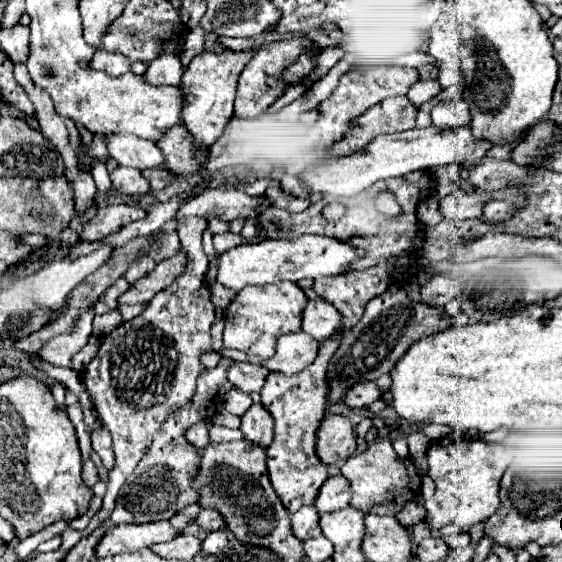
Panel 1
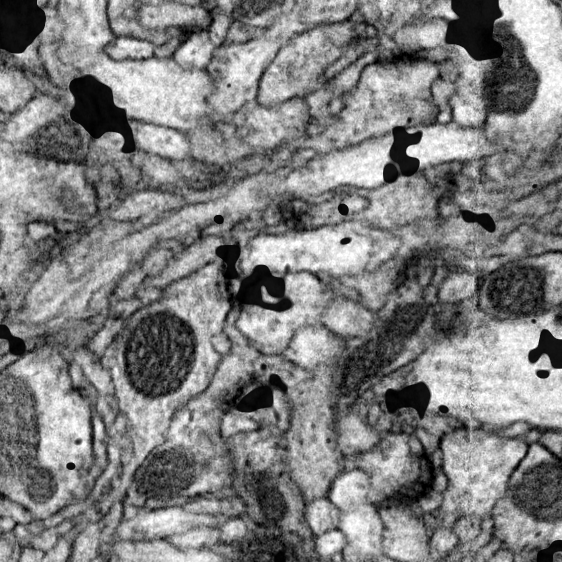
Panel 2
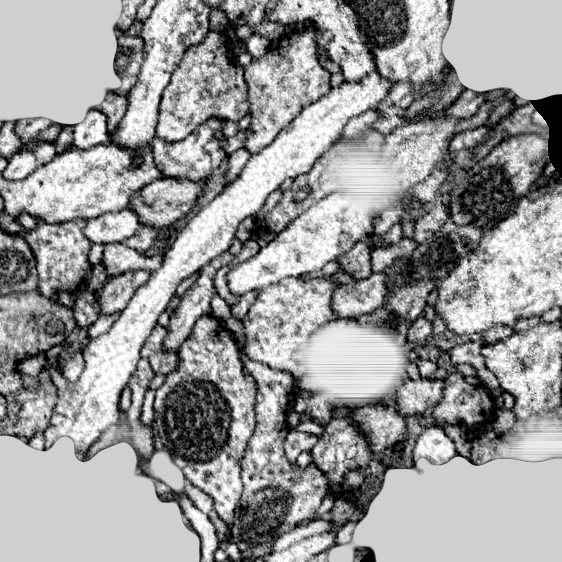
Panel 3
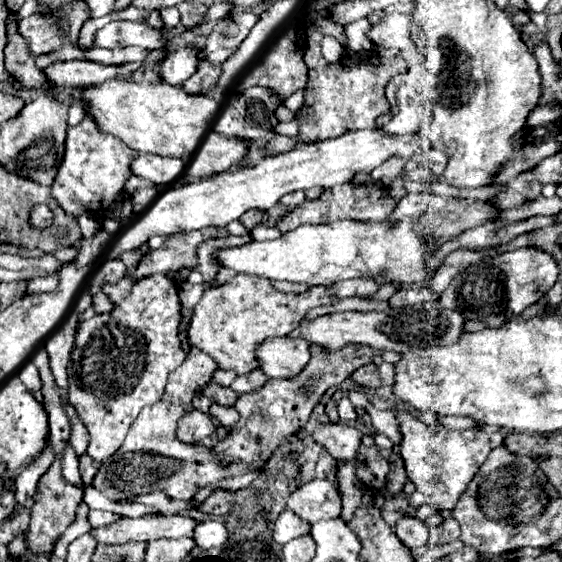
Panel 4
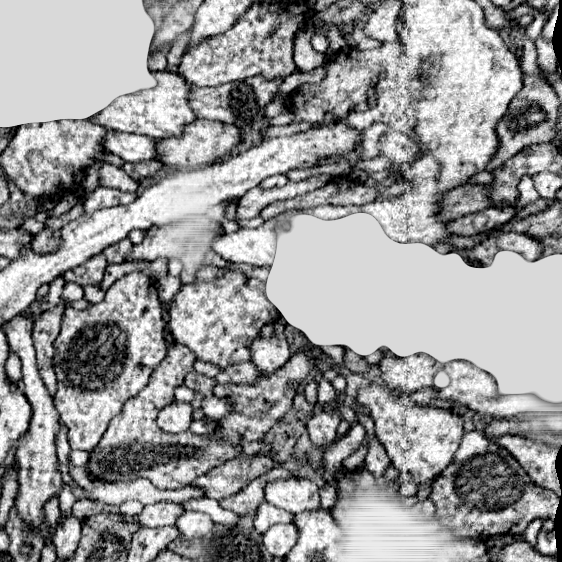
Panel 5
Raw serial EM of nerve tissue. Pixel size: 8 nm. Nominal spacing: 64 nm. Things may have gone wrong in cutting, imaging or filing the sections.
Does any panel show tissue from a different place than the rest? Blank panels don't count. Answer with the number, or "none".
none

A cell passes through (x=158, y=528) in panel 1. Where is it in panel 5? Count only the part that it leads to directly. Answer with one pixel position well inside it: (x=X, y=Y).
(x=165, y=513)

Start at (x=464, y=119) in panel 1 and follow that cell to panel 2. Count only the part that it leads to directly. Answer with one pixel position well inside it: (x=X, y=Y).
(x=470, y=110)

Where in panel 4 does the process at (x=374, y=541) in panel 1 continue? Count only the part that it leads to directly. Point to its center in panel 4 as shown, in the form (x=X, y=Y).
(x=381, y=549)

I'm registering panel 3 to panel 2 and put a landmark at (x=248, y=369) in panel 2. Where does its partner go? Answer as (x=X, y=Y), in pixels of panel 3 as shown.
(x=282, y=391)

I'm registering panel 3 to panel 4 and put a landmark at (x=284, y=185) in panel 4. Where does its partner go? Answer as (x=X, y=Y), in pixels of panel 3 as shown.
(x=265, y=185)

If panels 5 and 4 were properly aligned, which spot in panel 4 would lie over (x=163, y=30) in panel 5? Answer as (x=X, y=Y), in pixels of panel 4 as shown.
(x=211, y=58)

